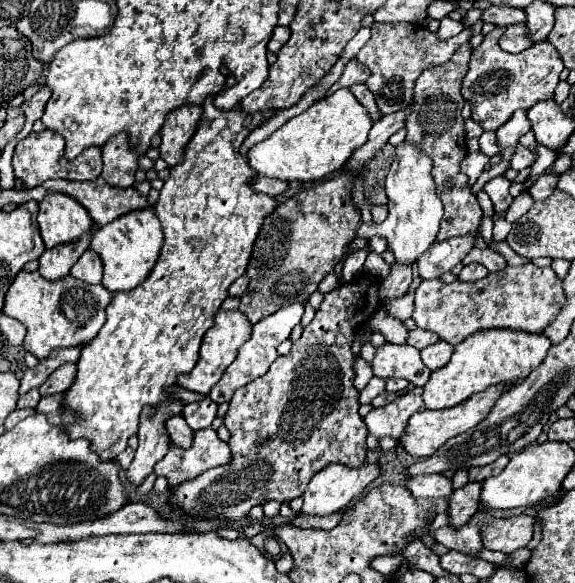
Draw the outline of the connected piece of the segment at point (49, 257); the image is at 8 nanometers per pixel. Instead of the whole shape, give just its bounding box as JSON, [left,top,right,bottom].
[38,224,100,282]

